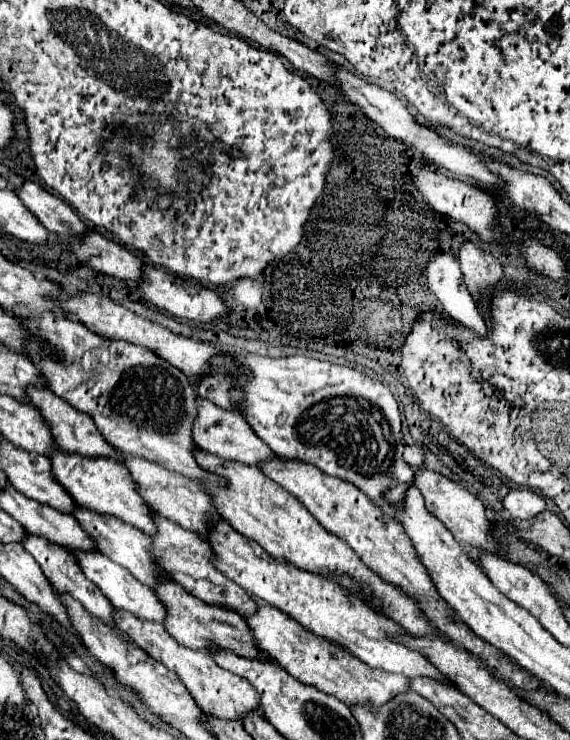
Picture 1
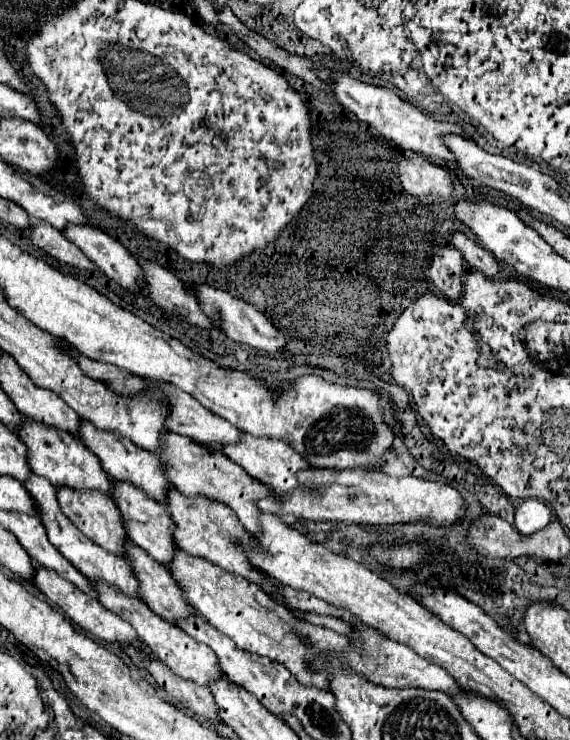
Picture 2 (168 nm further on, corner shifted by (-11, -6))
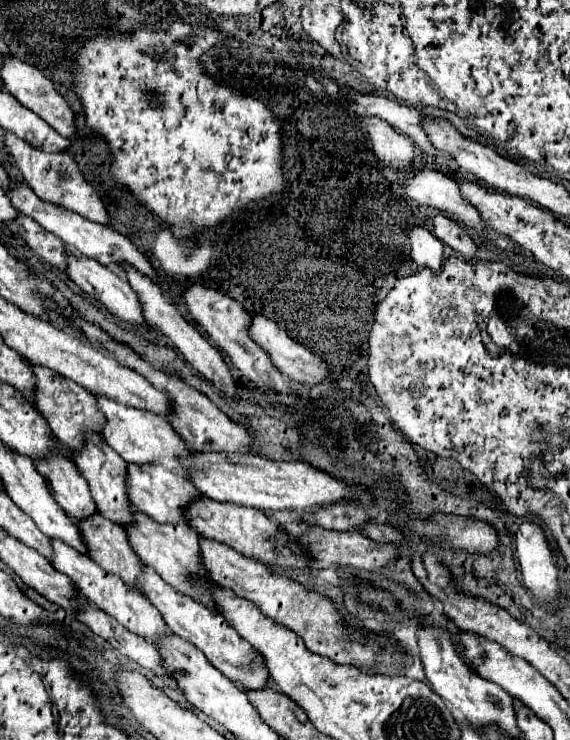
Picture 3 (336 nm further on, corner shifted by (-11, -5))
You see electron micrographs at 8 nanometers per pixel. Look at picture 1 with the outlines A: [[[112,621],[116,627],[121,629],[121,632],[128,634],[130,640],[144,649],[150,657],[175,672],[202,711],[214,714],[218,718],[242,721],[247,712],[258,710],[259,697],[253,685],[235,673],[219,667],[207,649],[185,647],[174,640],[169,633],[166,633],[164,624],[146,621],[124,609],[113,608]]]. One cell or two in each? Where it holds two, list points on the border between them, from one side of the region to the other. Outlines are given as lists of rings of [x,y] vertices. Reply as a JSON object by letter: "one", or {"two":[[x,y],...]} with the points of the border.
{"A":"one"}

